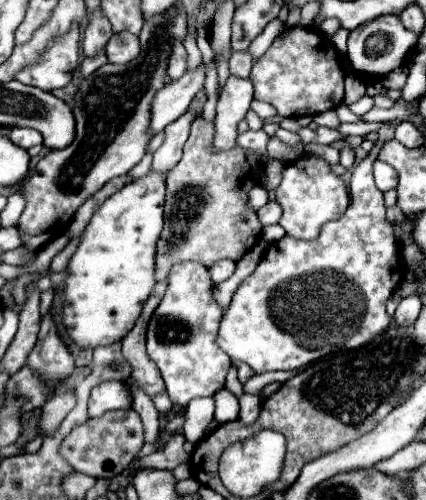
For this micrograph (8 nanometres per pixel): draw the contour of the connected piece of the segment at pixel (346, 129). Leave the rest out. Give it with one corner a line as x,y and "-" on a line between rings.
356,122
356,124
340,124
338,132
342,136
368,136
372,132
378,132
382,124
370,124
370,122

